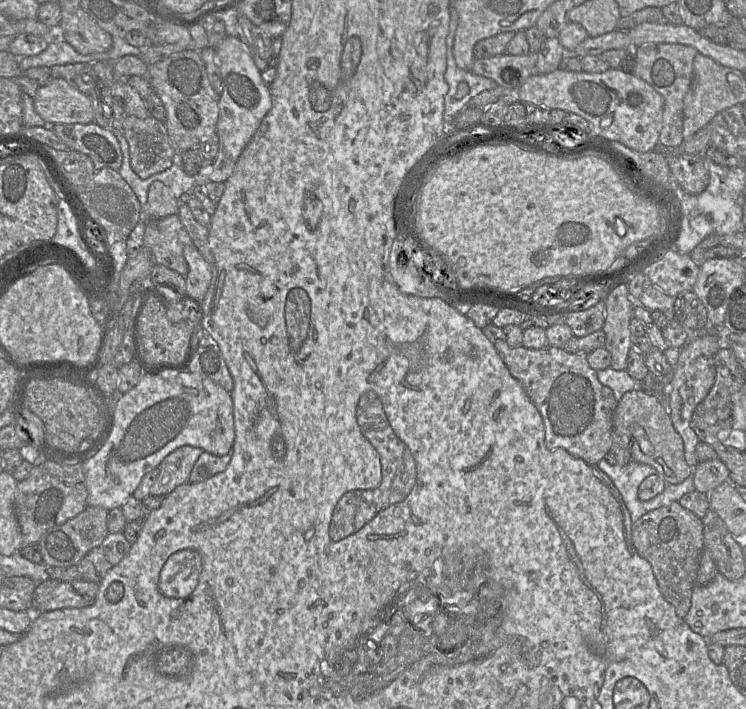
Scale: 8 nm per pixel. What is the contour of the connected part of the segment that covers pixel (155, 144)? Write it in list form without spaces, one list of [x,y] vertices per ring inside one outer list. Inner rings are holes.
[[[127,116],[122,132],[129,145],[131,168],[141,179],[173,164],[174,150],[163,122],[153,116],[145,119]]]

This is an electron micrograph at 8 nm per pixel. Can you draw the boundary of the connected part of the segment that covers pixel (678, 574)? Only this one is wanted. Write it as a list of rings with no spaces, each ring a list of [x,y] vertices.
[[[678,502],[660,507],[632,523],[632,542],[638,554],[652,566],[659,590],[664,599],[684,619],[691,607],[693,588],[704,550],[702,520]]]

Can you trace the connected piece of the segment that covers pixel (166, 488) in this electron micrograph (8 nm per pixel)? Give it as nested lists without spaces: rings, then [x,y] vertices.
[[[184,445],[168,454],[158,466],[159,476],[150,489],[154,496],[166,496],[189,480],[191,470],[203,453],[198,447]]]

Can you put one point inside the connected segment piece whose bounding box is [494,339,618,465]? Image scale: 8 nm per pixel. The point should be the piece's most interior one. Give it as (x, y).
(577, 410)

